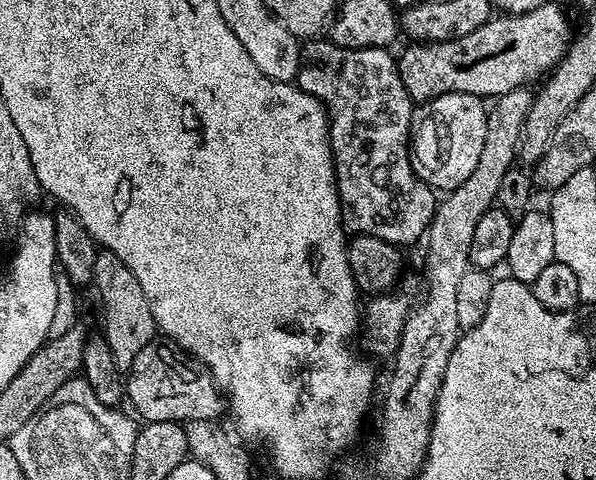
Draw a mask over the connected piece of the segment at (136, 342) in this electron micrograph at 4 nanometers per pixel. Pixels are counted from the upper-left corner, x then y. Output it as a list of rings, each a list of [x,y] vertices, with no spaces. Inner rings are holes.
[[[101,249],[95,257],[92,286],[97,287],[97,295],[105,306],[105,343],[111,349],[111,357],[118,372],[128,372],[135,357],[139,357],[139,349],[154,342],[156,335],[153,334],[159,331],[151,313],[151,305],[143,293],[143,285],[139,285],[135,273],[131,273],[131,269],[127,269],[127,265],[123,265],[123,261],[119,261],[113,251]]]

